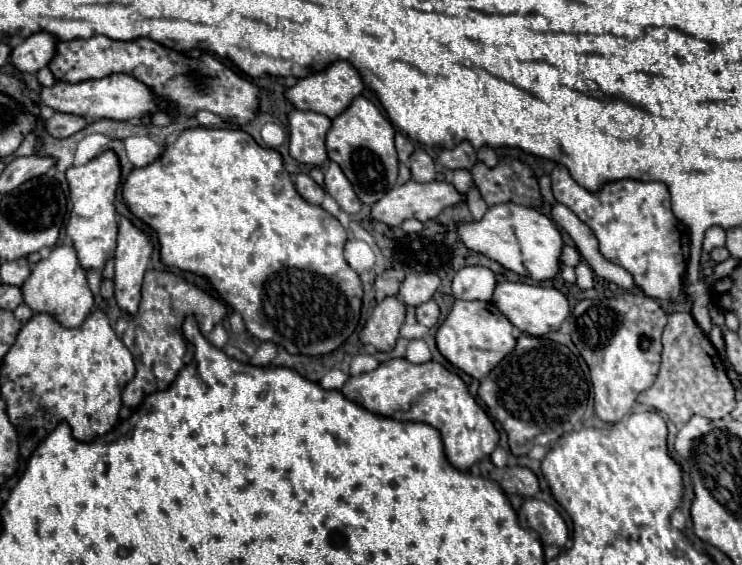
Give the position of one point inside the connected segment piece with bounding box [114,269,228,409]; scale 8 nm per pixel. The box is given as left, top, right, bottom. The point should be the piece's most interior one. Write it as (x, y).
(154, 336)

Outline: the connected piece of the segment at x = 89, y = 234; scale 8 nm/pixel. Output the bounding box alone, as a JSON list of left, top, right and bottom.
[66,149,122,269]

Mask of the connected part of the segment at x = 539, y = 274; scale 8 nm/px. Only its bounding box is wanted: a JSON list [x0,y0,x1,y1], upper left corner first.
[458,203,564,281]

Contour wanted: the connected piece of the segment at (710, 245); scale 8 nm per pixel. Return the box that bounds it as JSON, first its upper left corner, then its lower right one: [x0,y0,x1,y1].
[704,227,726,251]

